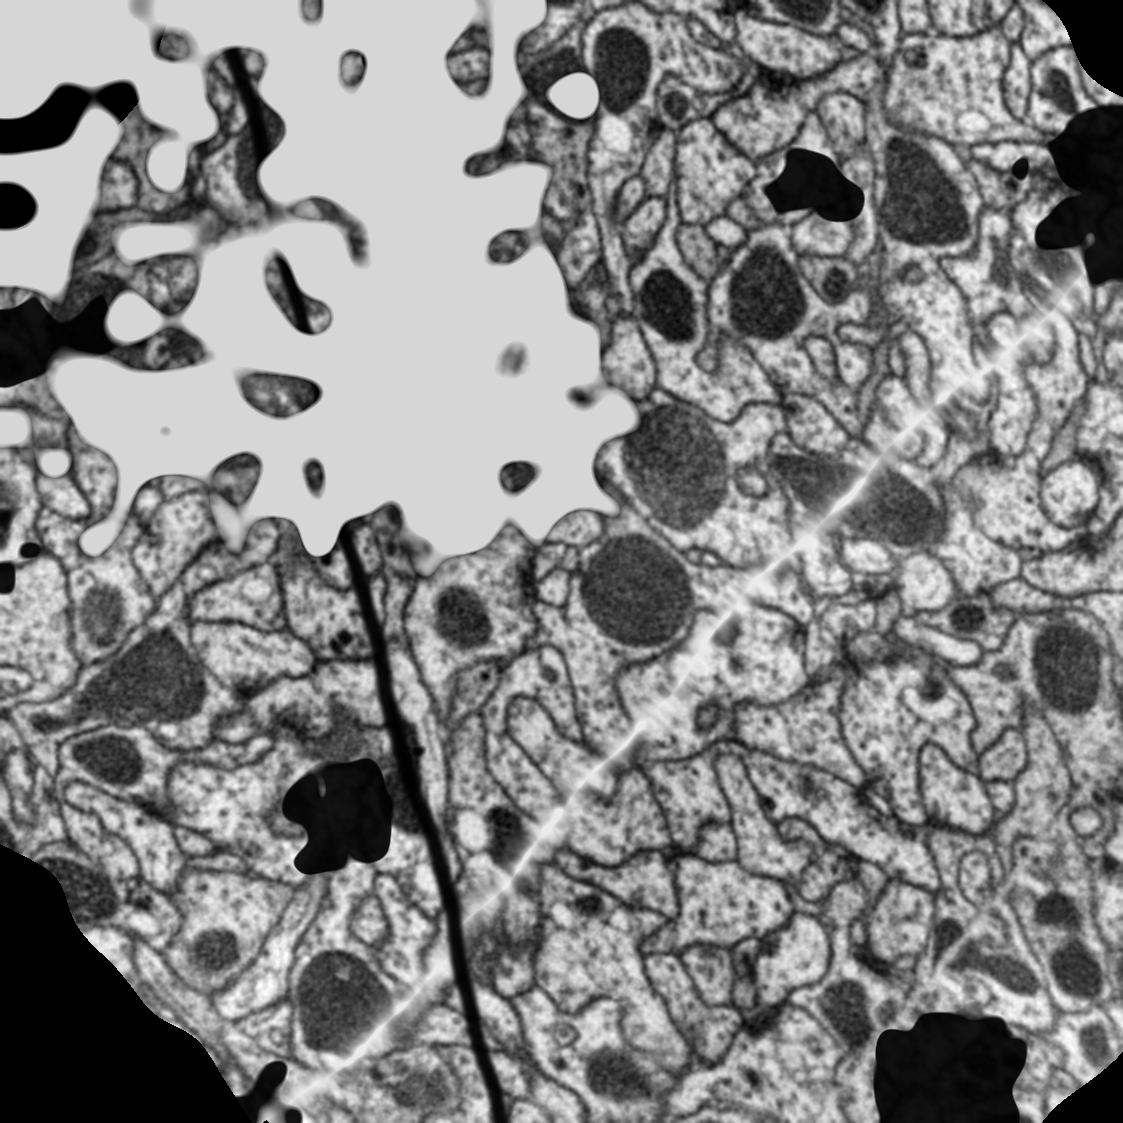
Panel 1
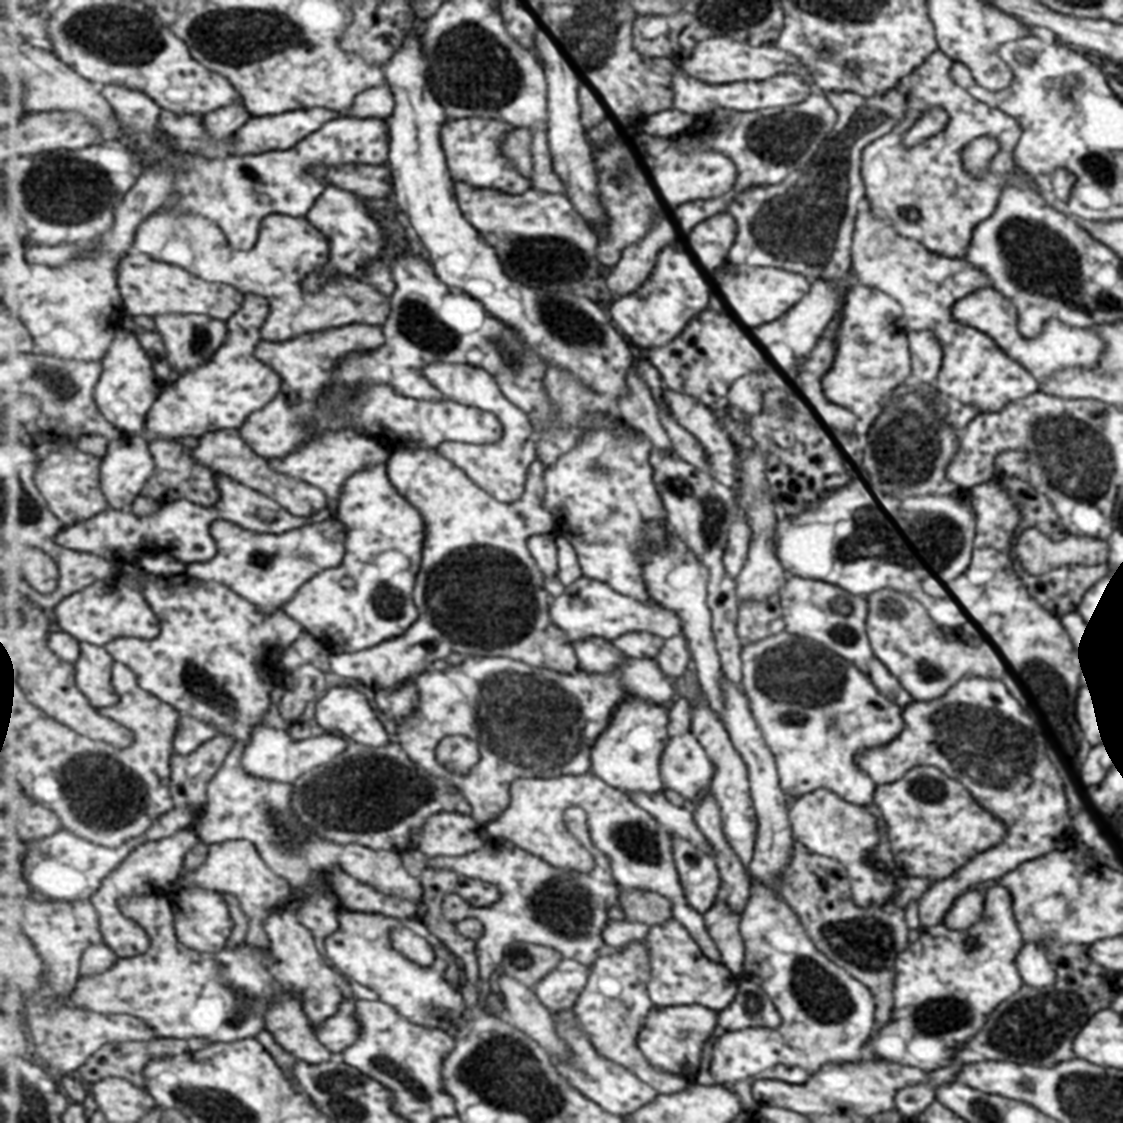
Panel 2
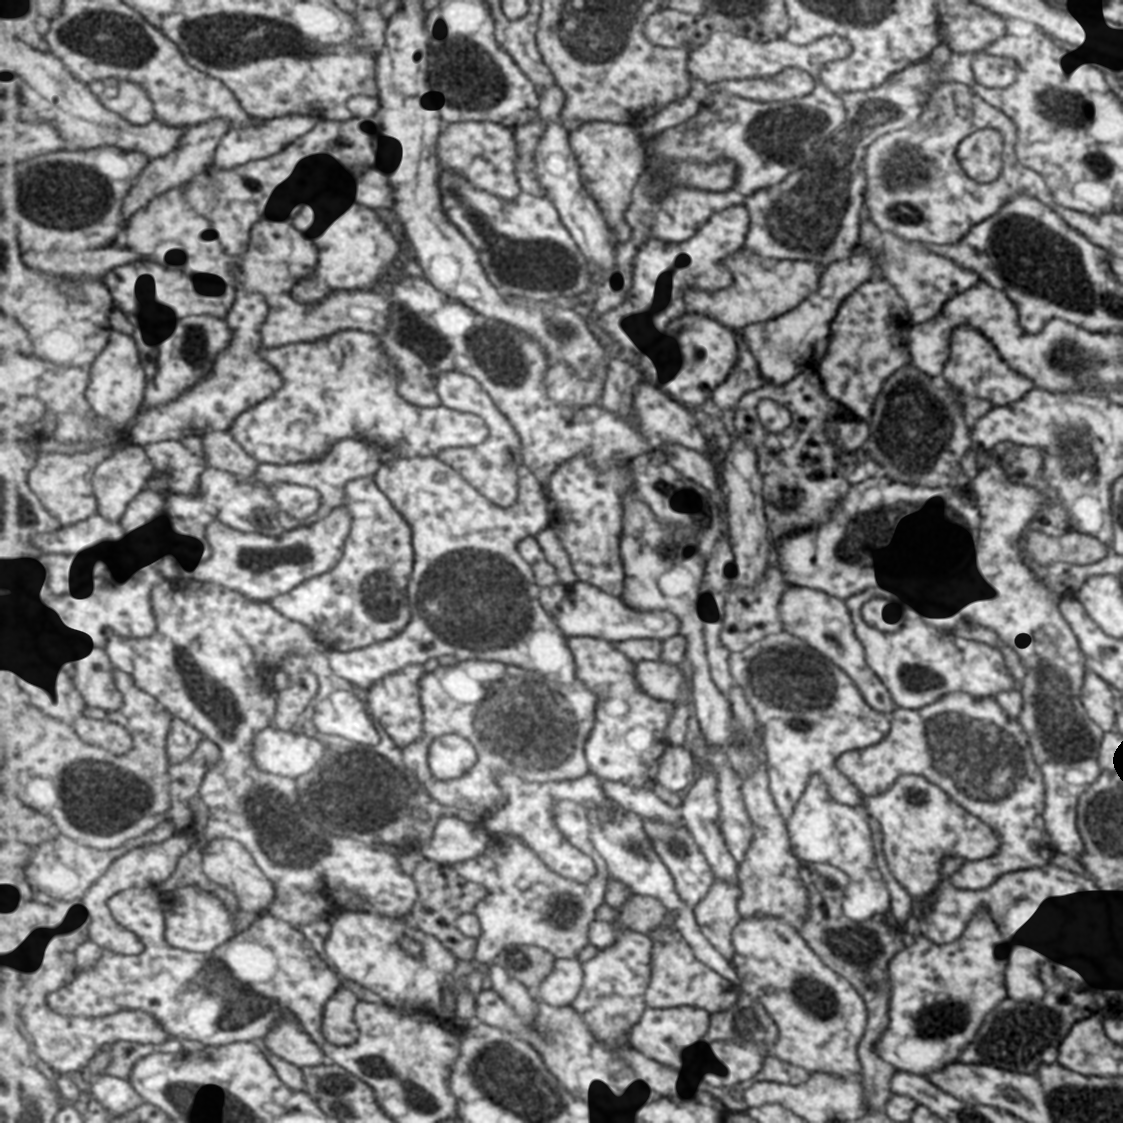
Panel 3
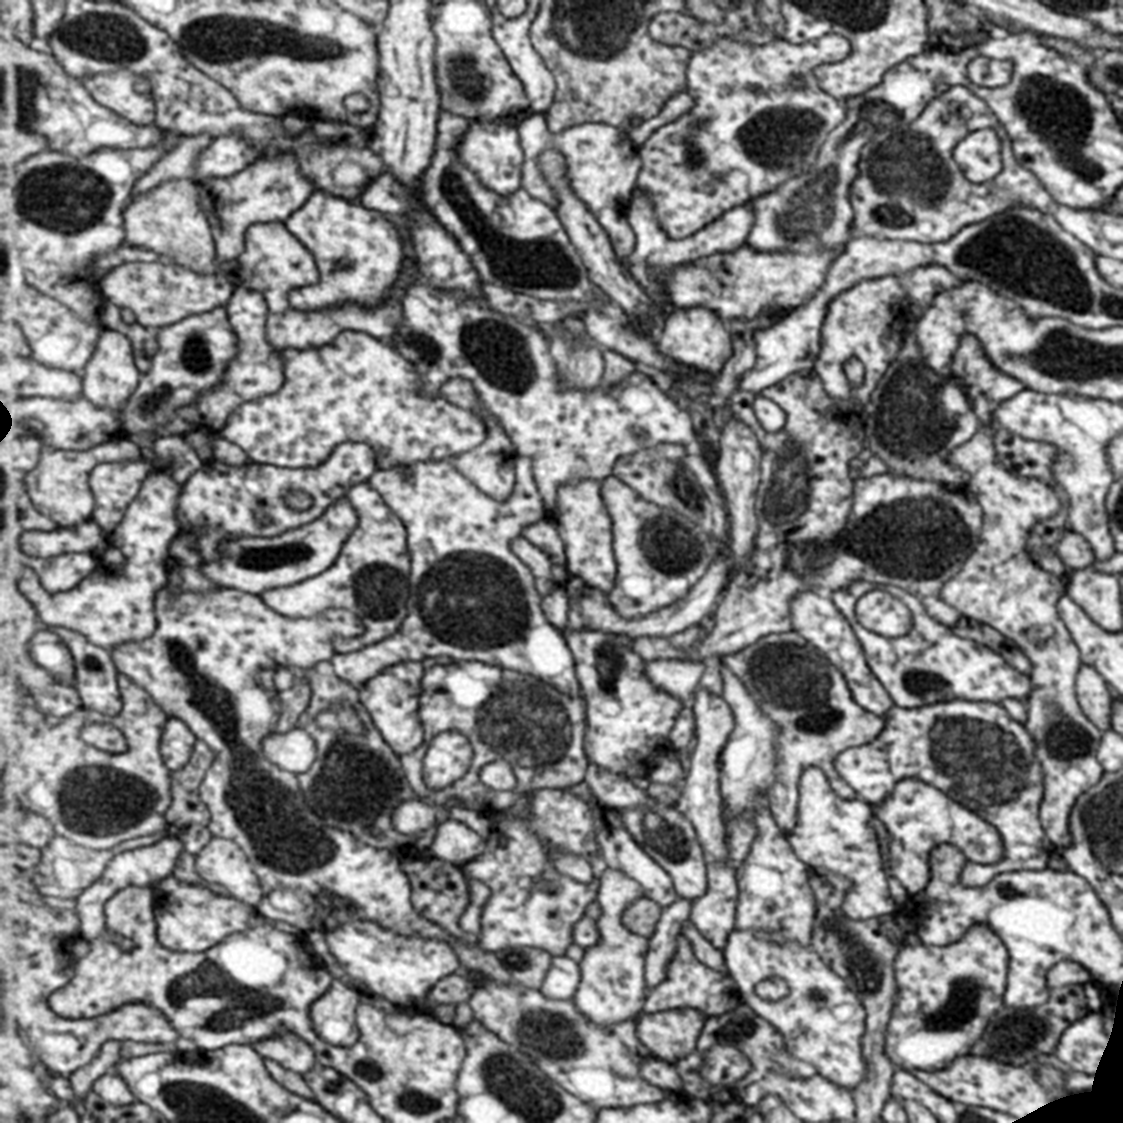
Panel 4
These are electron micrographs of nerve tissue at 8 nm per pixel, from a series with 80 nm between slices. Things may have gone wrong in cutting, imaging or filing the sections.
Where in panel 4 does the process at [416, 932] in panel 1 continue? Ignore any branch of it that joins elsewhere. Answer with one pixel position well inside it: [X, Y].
[495, 151]

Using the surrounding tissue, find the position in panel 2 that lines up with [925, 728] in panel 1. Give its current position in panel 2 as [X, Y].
[174, 650]

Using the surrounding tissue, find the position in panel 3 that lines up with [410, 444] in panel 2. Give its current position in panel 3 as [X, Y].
[405, 448]

